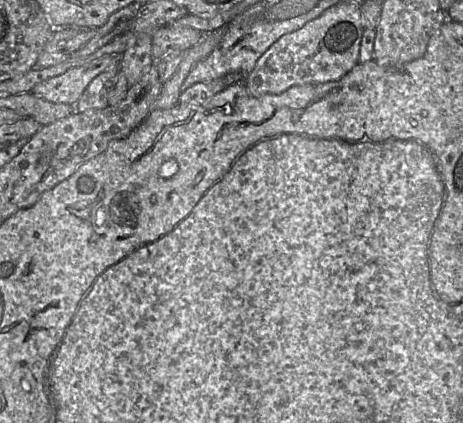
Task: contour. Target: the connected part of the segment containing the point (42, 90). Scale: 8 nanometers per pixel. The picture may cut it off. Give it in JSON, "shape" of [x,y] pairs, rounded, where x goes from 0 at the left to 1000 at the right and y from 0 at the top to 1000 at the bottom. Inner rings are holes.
{"shape":[[[253,132],[203,139],[82,196],[65,220],[114,243],[160,251],[197,191],[244,149],[253,149]]]}

